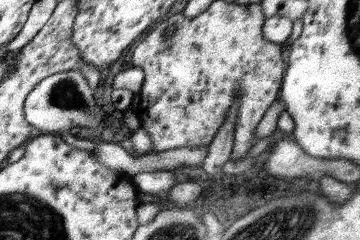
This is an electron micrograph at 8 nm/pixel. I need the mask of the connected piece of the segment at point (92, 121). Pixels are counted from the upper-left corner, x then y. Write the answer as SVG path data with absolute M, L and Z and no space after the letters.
M77 68L65 72L53 73L39 81L27 94L24 102L25 120L34 126L36 133L59 134L73 126L97 128L109 124L109 116L97 105L89 88L87 79Z

